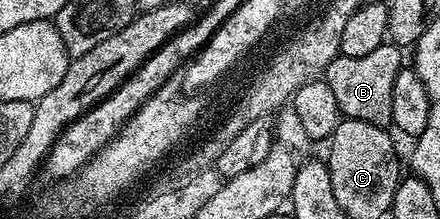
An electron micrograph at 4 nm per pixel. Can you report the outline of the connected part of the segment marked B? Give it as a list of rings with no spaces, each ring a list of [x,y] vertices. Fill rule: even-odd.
[[[385,44],[374,48],[367,56],[346,56],[340,54],[324,69],[323,81],[330,84],[330,92],[334,92],[334,100],[338,100],[338,108],[345,118],[366,120],[375,126],[387,127],[392,121],[390,96],[394,88],[394,80],[402,68],[400,62],[401,47]]]

